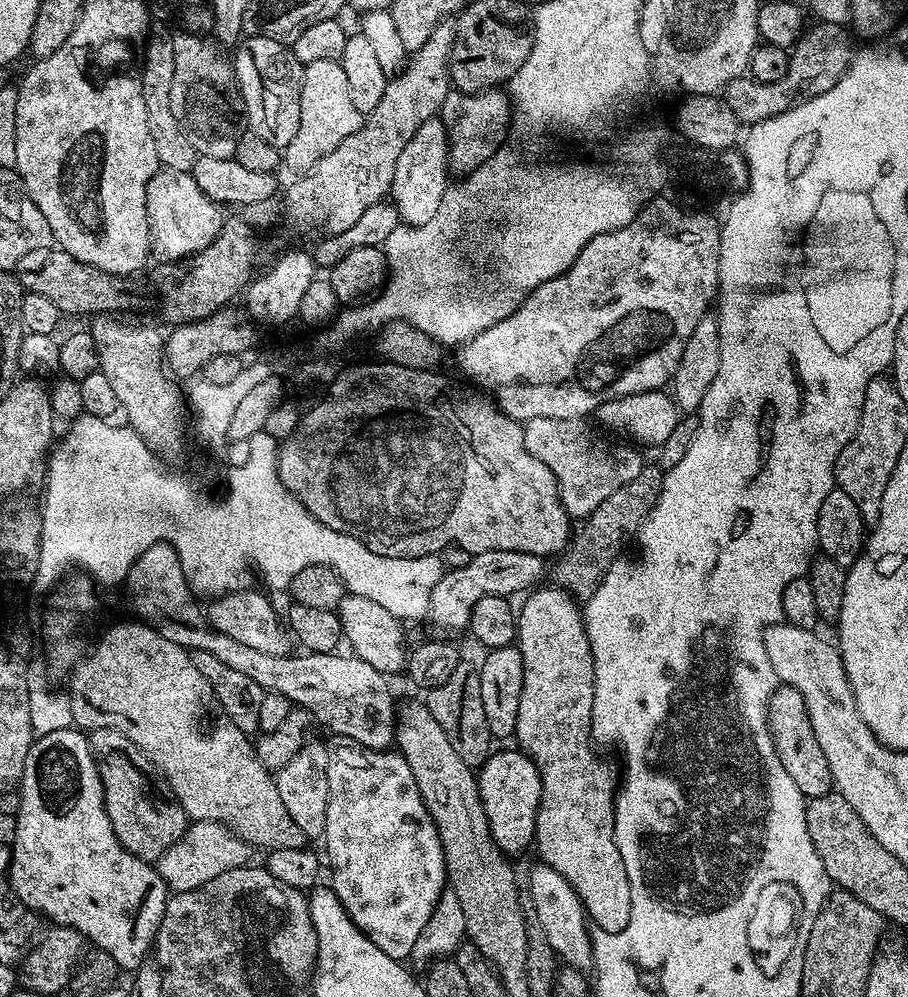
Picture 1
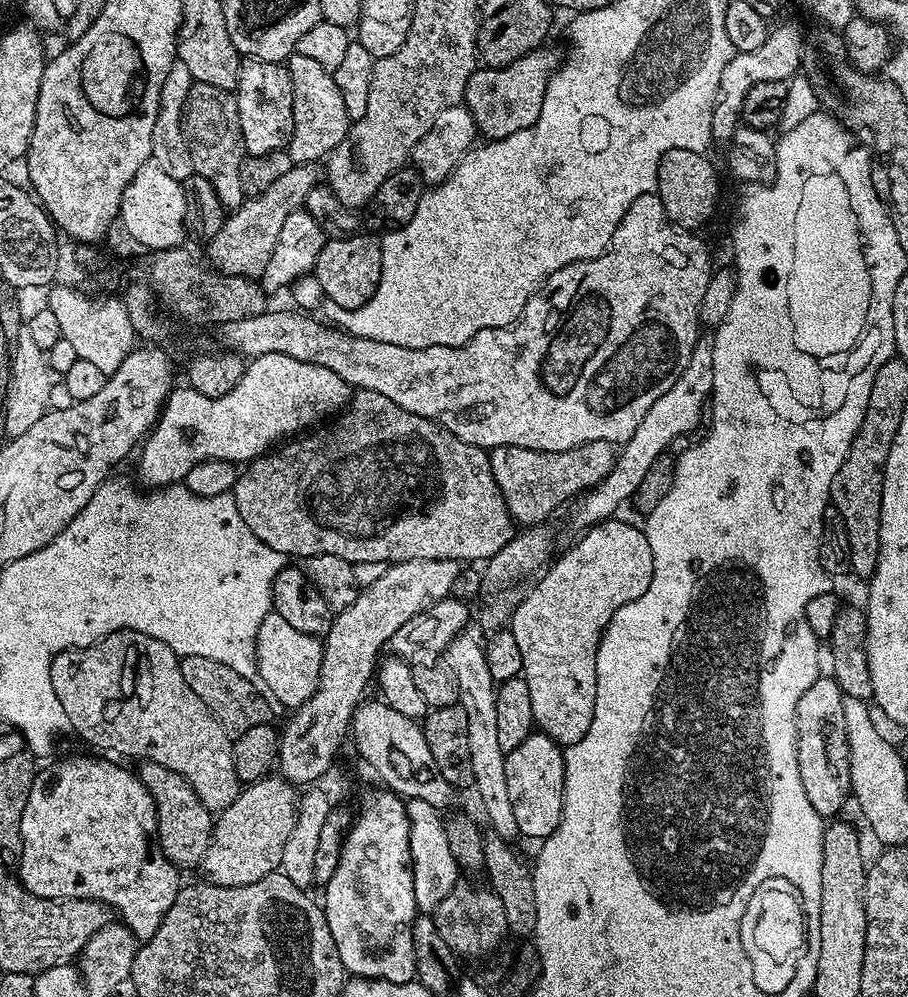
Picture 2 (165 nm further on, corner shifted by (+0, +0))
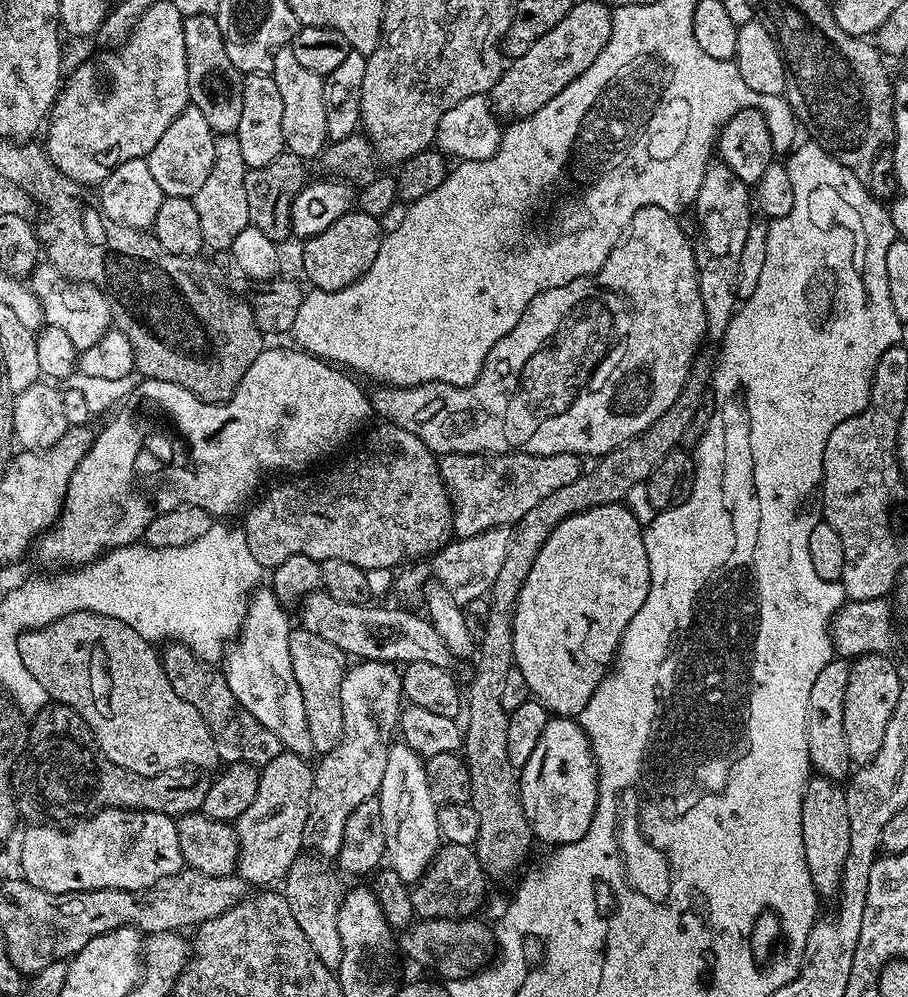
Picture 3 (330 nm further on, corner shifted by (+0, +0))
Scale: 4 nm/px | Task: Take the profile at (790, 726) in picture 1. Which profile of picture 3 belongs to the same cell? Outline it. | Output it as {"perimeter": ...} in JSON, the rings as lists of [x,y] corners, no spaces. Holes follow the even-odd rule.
{"perimeter":[[[834,658],[826,666],[822,666],[818,679],[814,681],[814,687],[810,689],[808,721],[806,722],[808,758],[811,767],[819,775],[837,782],[843,781],[854,768],[850,758],[850,746],[846,746],[846,730],[842,727],[842,706],[846,682],[850,682],[850,664],[847,659]]]}

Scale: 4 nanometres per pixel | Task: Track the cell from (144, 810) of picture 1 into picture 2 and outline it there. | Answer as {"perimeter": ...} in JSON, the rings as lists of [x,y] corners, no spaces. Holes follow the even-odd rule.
{"perimeter":[[[143,761],[139,765],[140,780],[150,790],[156,803],[156,835],[164,857],[177,869],[192,868],[201,863],[206,850],[212,841],[214,831],[214,816],[208,807],[194,794],[190,782],[182,778],[182,774],[174,774],[174,770],[166,770],[158,762]]]}

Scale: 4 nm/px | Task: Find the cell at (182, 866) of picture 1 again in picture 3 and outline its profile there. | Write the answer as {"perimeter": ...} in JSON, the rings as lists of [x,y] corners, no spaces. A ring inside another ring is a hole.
{"perimeter":[[[287,750],[279,752],[269,764],[263,765],[263,767],[260,768],[258,794],[254,794],[254,802],[250,802],[250,806],[246,806],[246,814],[242,814],[234,821],[236,837],[240,843],[240,853],[238,854],[238,862],[236,863],[236,872],[247,882],[247,884],[249,884],[249,886],[272,886],[275,885],[272,884],[275,880],[277,880],[277,882],[283,881],[285,877],[287,877],[292,863],[301,855],[302,849],[300,849],[300,847],[305,847],[306,833],[308,830],[308,815],[310,814],[310,794],[312,793],[312,773],[314,771],[313,765],[311,763],[308,765],[308,763],[309,761],[305,759],[305,757],[294,754],[293,752]]]}

